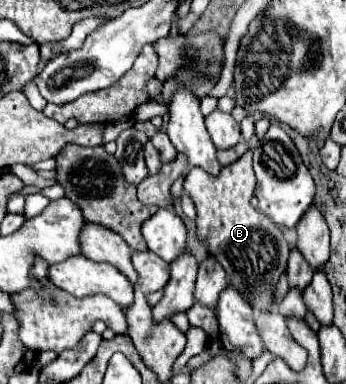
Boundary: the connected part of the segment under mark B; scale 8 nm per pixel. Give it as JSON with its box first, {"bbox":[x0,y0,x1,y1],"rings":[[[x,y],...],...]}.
{"bbox":[183,153,291,313],"rings":[[[245,153],[235,165],[223,167],[219,177],[211,177],[209,173],[203,173],[203,169],[191,169],[185,177],[183,189],[193,199],[197,209],[197,237],[207,245],[209,255],[221,263],[231,287],[237,289],[253,309],[259,313],[269,313],[275,305],[277,281],[287,271],[291,247],[283,235],[283,229],[251,207],[251,197],[255,191],[251,155],[253,153]]]}

